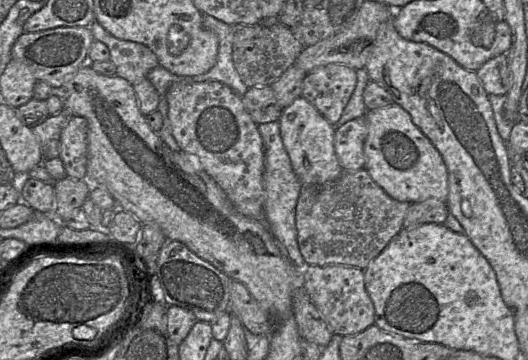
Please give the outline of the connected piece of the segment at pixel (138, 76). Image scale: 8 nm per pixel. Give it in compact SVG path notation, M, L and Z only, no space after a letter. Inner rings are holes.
M96 20L88 27L94 40L108 47L110 61L116 67L116 76L127 80L130 84L141 82L152 69L159 65L156 55L147 46L115 38Z

